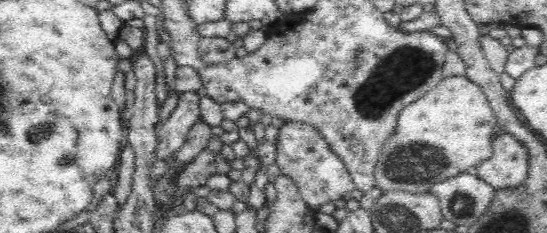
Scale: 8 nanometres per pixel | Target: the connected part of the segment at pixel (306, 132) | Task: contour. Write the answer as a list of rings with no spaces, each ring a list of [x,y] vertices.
[[[285,122],[279,128],[276,150],[276,164],[281,169],[281,174],[293,179],[303,201],[315,211],[319,206],[334,203],[336,199],[342,198],[344,193],[356,188],[343,161],[335,155],[325,138],[308,123]]]

